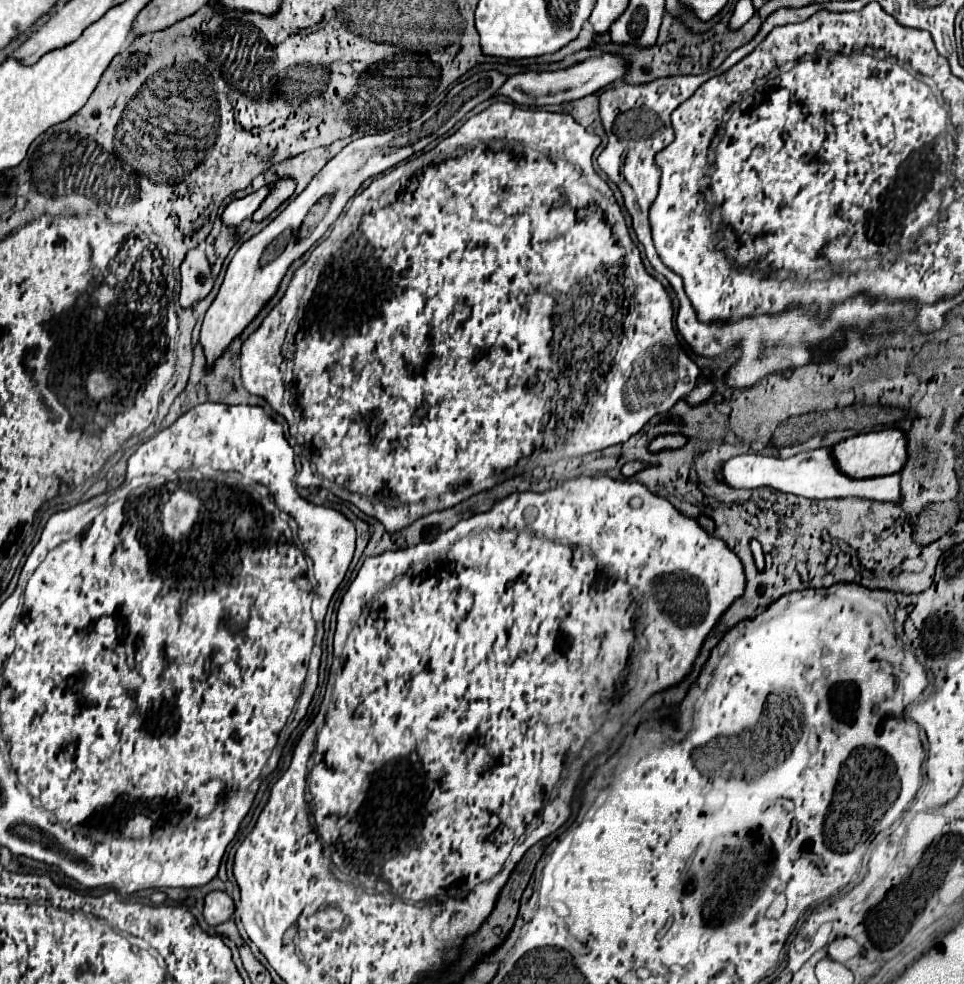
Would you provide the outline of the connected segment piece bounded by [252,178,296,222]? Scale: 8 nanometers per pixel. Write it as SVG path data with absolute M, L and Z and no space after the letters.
M282 178L274 184L270 196L262 202L262 206L258 208L258 212L252 214L252 222L262 222L266 216L270 216L278 206L282 206L296 190L296 184L292 178Z

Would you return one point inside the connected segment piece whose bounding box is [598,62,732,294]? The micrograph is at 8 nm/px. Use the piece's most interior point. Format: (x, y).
(637, 118)

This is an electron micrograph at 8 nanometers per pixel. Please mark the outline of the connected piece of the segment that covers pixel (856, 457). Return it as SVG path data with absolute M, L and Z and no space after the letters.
M882 430L882 432L868 432L858 434L846 440L840 440L830 448L834 464L848 474L850 478L872 478L872 476L886 476L900 472L906 462L906 436L902 430Z

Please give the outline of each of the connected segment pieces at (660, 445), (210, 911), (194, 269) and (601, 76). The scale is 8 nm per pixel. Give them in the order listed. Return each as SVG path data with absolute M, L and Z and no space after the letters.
M660 434L656 436L648 450L650 452L662 452L662 450L676 450L676 448L682 448L686 444L686 438L682 434Z
M210 892L204 898L204 920L210 926L218 926L230 920L234 914L234 902L226 892Z
M194 248L186 254L182 262L182 290L180 290L180 306L192 308L196 302L204 300L212 286L214 278L210 272L210 262L204 254L204 248Z
M604 54L600 58L588 58L586 62L574 64L572 68L566 70L558 70L558 72L526 72L526 74L516 74L512 78L508 78L502 86L502 90L496 92L514 100L516 104L528 104L528 106L548 106L548 104L562 104L562 102L570 102L570 100L578 100L584 98L588 94L594 94L602 88L606 88L608 84L616 82L618 78L622 78L626 74L626 62L618 56L612 54Z

